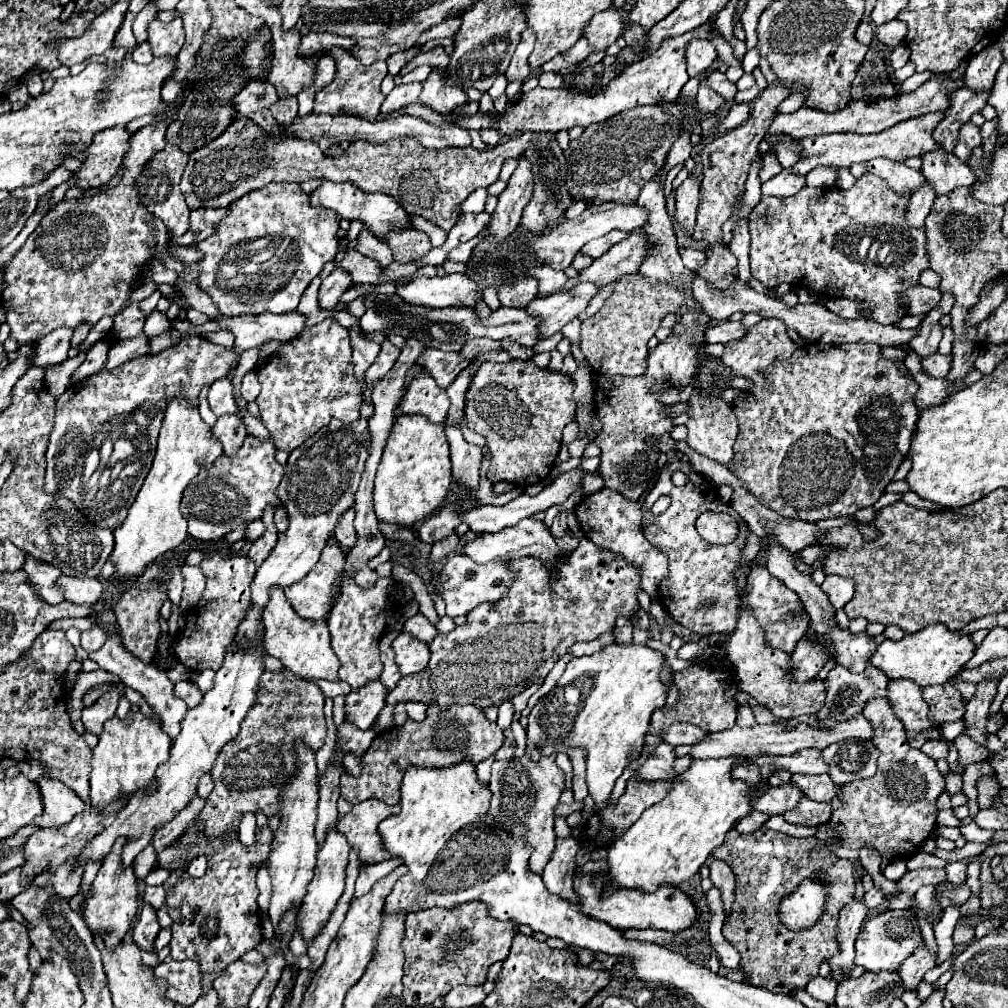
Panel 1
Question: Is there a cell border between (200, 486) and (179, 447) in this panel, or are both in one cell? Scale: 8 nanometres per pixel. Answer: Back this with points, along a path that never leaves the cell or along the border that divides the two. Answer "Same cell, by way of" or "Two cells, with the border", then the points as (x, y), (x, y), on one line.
Two cells, with the border (189, 539), (188, 523), (185, 517), (181, 515), (180, 510), (183, 491), (199, 474), (202, 466), (211, 466), (224, 454)

